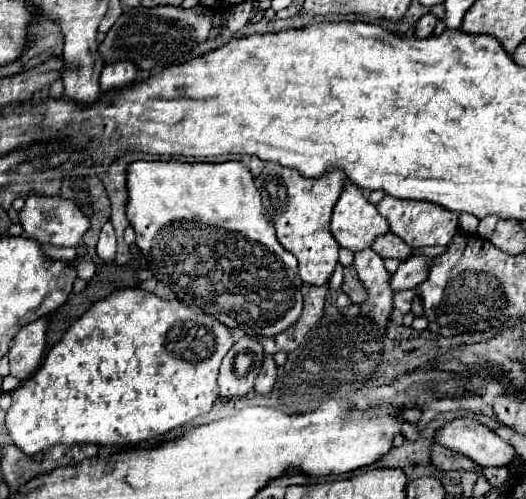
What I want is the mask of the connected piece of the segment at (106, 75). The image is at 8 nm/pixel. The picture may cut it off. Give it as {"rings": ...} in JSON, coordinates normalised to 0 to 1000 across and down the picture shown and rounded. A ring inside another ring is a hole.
{"rings":[[[211,124],[196,136],[192,144],[192,180],[211,184],[211,180],[230,180],[234,172],[245,172],[257,156],[260,140],[249,132],[249,124]]]}

